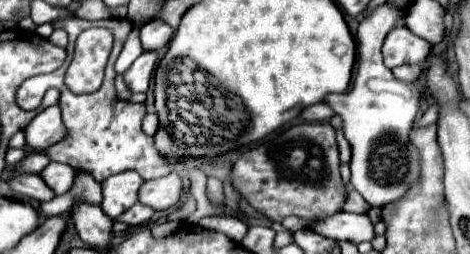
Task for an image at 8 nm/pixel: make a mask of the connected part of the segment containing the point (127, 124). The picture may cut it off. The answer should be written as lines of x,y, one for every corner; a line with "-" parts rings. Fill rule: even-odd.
68,17
68,19
58,19
52,22
52,24
55,29
63,29
68,34
68,45
66,47
67,57
62,67
56,69
54,73
26,79
26,81
20,85
20,91
18,91
18,95
16,95
16,101
20,103
20,107
26,109
26,111
30,111
30,109
38,109
38,107
40,107
42,97
44,97
44,93
46,93
50,87
56,87
56,89
60,91
59,106
61,108
63,123
66,123
66,128
68,129
68,137
66,137
62,143
58,143
58,145
54,145
54,147
48,147
48,149
44,149
44,151
38,151
38,153
48,155
52,161
66,163
66,165
72,165
72,167
76,167
76,169
84,169
84,171
88,171
88,173
90,173
96,181
100,181
100,183
102,183
104,179
108,179
110,175
116,175
116,173
122,173
122,171
130,171
130,169
132,169
132,171
138,171
140,177
146,179
146,181
148,181
148,179
158,179
158,177
168,175
168,173
172,171
170,163
164,163
164,157
162,157
162,155
156,151
156,147
154,147
154,139
152,139
150,135
146,135
146,133
142,131
142,127
140,127
142,117
146,115
144,105
142,105
142,103
132,103
132,101
122,101
122,99
118,99
116,87
114,87
114,77
116,77
114,63
116,63
116,59
118,59
118,55
120,55
120,51
122,51
122,47
124,47
124,41
126,41
128,33
132,31
132,23
128,23
128,19
84,21
84,19
78,19
78,17
-
90,27
106,27
106,29
110,29
112,35
114,35
114,47
112,47
112,53
110,53
110,59
108,59
108,65
106,65
106,75
104,75
102,87
100,87
98,91
90,93
90,95
76,95
76,93
70,93
70,89
68,89
64,83
64,77
66,69
68,69
73,59
76,37
78,37
84,29
90,29

